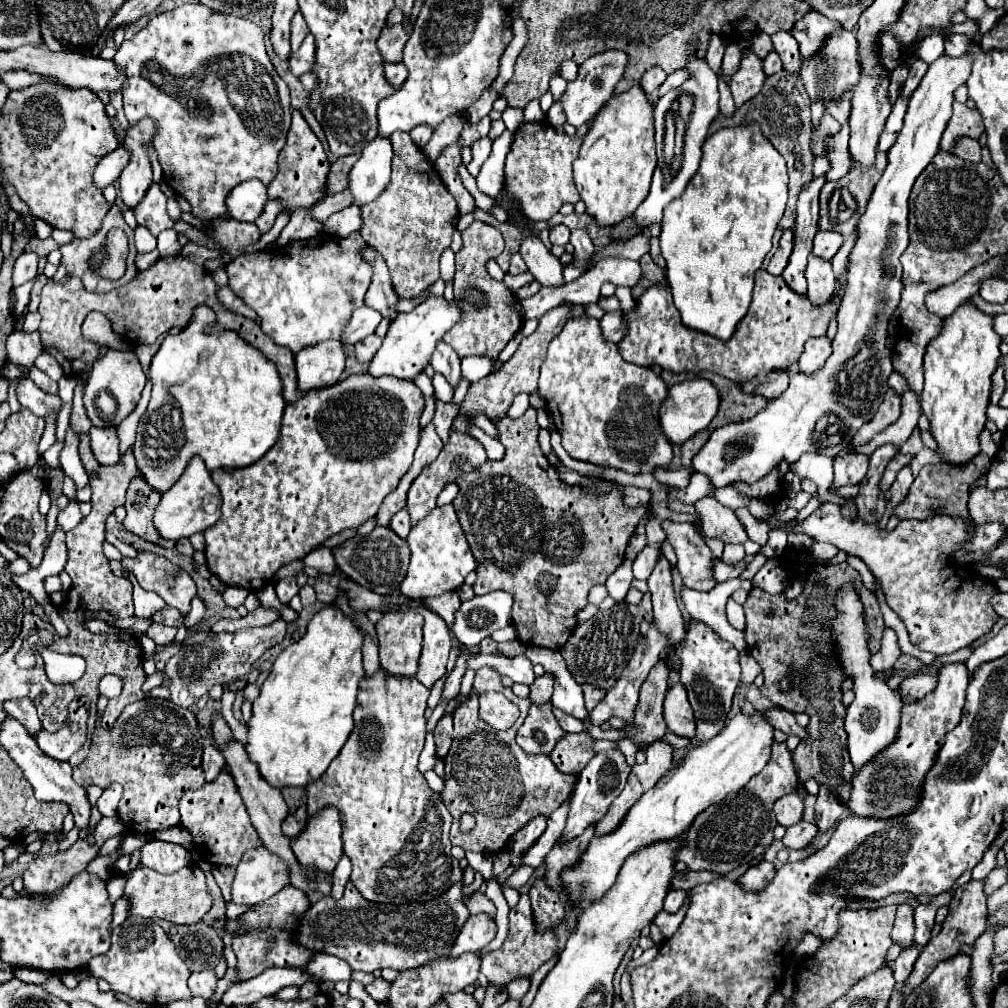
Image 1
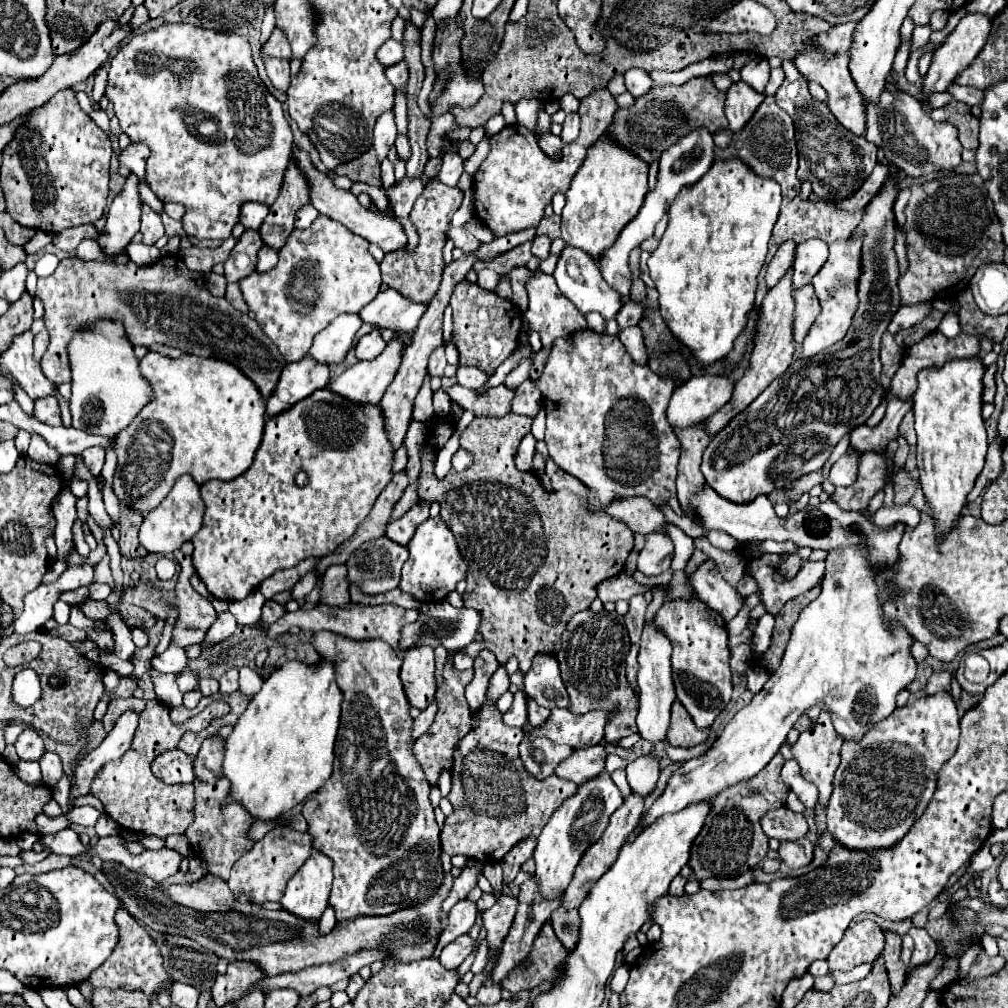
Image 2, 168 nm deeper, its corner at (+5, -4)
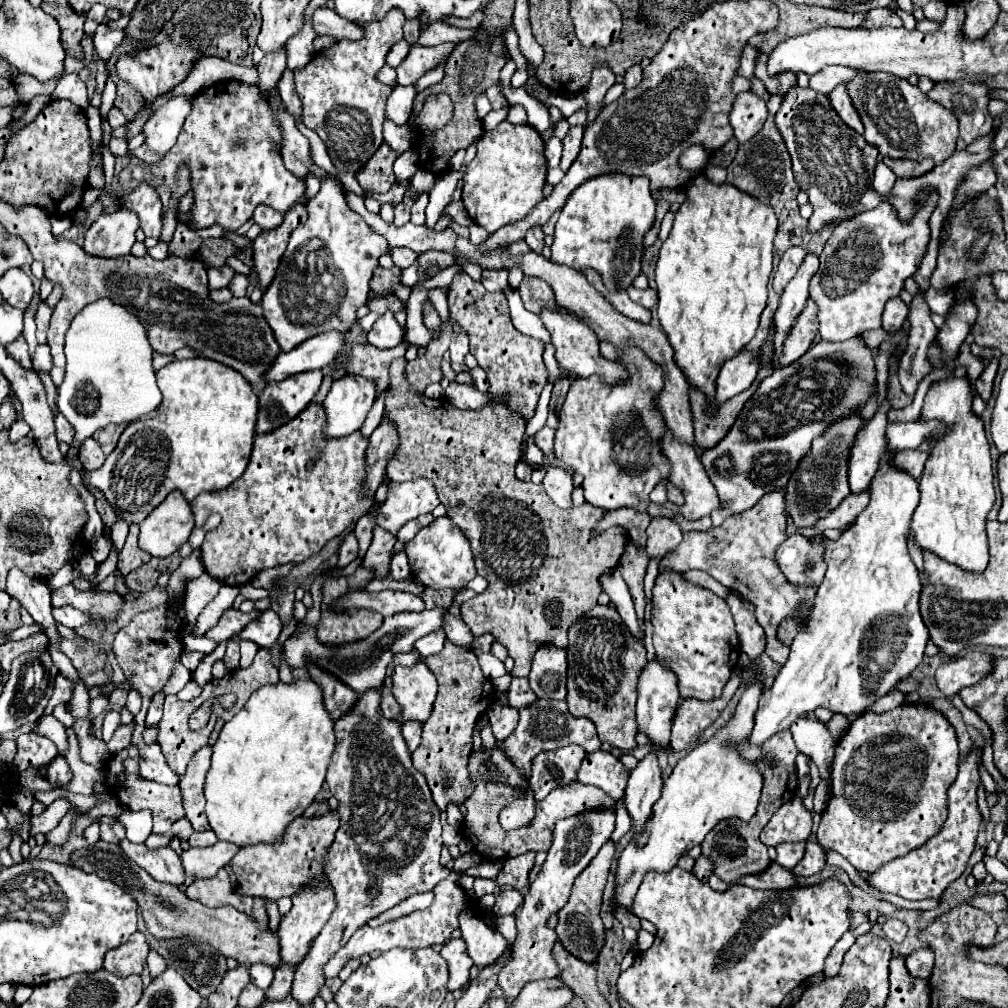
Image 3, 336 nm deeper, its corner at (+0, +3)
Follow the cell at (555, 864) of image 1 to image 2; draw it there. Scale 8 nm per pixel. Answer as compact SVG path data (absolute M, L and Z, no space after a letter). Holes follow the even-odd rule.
M529 879L529 881L525 881L525 883L521 885L521 891L519 891L519 895L517 895L517 901L519 901L519 907L517 907L515 921L513 921L513 925L511 925L511 929L509 929L507 939L503 941L503 949L501 949L499 959L497 959L497 963L495 963L493 971L491 971L491 981L493 981L493 983L501 983L513 967L517 967L519 963L523 963L523 961L527 959L527 955L529 955L529 951L531 951L531 943L533 943L535 937L539 935L543 923L549 921L551 913L553 913L553 911L559 907L559 903L561 903L561 899L557 899L557 901L547 901L547 899L543 899L541 893L537 891L535 879Z

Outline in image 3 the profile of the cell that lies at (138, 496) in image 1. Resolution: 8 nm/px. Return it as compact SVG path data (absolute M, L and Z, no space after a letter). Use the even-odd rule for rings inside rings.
M132 524L132 526L130 526L130 532L128 532L128 538L126 538L126 544L124 544L124 548L120 550L118 570L126 576L126 574L130 574L132 570L136 570L138 566L146 564L148 560L150 560L150 554L144 552L142 548L138 548L138 526Z

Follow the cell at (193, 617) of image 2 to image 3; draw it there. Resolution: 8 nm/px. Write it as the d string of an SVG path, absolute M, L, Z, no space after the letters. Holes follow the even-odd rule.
M228 608L228 610L220 616L218 624L204 634L204 638L210 638L210 640L214 640L214 642L228 640L228 638L234 636L236 632L240 632L240 628L244 628L248 622L252 622L256 616L258 616L258 610L254 610L254 612L250 612L250 614L244 614L244 612L240 612L240 610Z

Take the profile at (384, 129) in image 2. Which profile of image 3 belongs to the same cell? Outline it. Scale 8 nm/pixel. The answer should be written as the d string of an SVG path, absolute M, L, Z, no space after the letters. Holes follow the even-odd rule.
M396 86L388 96L386 120L392 120L394 124L406 124L412 112L414 96L416 96L414 86Z

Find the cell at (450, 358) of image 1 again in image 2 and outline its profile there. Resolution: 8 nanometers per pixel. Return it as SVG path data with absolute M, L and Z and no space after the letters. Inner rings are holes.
M437 347L437 349L431 353L427 371L429 371L429 375L443 377L443 369L445 369L445 365L447 365L447 359L445 359L445 347Z

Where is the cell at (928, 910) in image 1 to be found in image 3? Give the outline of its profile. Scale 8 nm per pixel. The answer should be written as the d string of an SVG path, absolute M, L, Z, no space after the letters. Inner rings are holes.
M920 948L906 958L906 968L912 976L930 978L934 968L934 952L930 948Z

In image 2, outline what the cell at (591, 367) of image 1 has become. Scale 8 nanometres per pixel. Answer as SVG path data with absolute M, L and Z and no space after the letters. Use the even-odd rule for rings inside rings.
M585 329L577 331L571 337L571 343L565 339L555 341L543 375L535 385L539 387L547 409L545 443L549 457L587 487L591 511L601 511L613 501L627 497L647 497L651 503L661 507L675 495L679 439L665 415L675 391L675 381L671 377L661 377L647 365L635 363L617 337L597 335Z

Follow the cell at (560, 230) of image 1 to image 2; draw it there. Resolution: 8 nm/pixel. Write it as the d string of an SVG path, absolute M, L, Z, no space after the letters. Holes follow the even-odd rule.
M537 235L533 239L533 245L531 245L531 253L537 257L537 259L545 259L549 255L549 247L551 247L551 239L547 235Z

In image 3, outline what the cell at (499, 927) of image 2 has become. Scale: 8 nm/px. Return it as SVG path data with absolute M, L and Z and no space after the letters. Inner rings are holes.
M508 888L508 890L502 890L500 896L496 898L496 904L492 908L492 912L496 916L506 916L506 914L514 914L514 910L518 908L518 904L522 902L522 896L520 892L516 892L514 888Z

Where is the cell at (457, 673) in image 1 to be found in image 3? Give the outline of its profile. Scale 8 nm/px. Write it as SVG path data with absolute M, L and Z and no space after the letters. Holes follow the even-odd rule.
M418 720L404 722L402 734L404 734L404 740L408 742L410 752L414 752L418 748L418 744L420 744L420 732L422 732L422 722L418 722Z

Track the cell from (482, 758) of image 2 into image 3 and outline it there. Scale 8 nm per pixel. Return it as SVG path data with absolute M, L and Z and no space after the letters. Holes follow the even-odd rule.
M496 742L494 748L474 750L468 758L468 772L470 772L472 784L474 784L474 792L464 800L466 816L464 816L460 830L462 830L462 836L474 846L474 850L478 854L482 854L482 858L502 860L502 858L520 856L528 850L534 850L534 852L548 850L552 844L552 828L554 828L556 820L574 816L576 812L584 812L588 808L614 808L614 800L608 800L608 796L604 792L600 792L600 788L572 782L568 786L554 788L544 800L536 802L536 816L532 818L532 824L506 832L498 822L498 814L502 812L502 808L508 802L522 798L524 778L520 776L520 772L512 764L512 760L508 756L504 756L504 752L500 748L502 748L502 742Z

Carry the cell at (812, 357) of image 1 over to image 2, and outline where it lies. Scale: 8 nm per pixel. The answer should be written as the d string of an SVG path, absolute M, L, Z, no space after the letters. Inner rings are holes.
M847 237L847 239L837 239L835 243L829 245L829 257L825 265L819 269L819 273L811 279L811 285L815 287L815 295L821 303L821 313L811 327L809 335L803 341L803 353L801 357L813 357L819 351L835 345L841 341L847 333L847 329L853 323L853 315L859 307L859 297L857 297L857 283L861 275L861 245L863 237Z

